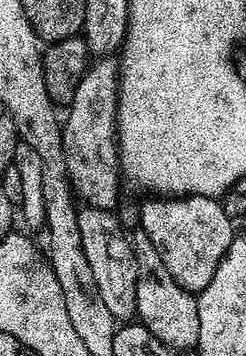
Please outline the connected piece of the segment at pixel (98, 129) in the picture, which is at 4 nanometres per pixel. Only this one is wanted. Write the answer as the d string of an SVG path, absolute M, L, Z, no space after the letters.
M97 57L84 71L78 88L63 119L62 148L66 172L73 191L87 205L101 208L109 205L108 198L122 186L120 148L116 141L116 105L120 95L120 63L115 57Z

